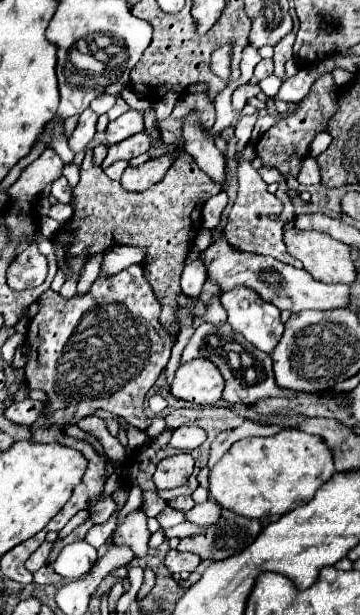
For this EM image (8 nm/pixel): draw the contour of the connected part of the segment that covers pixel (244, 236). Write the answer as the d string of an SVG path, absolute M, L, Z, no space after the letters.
M257 112L251 116L243 116L241 122L235 128L235 136L237 136L237 150L235 150L235 160L237 160L237 180L239 180L239 192L237 192L237 200L227 216L227 224L223 228L223 236L227 238L227 242L231 246L235 246L235 250L243 250L243 252L253 252L253 254L263 254L263 256L273 256L283 264L301 268L301 262L297 258L293 258L285 244L283 244L283 222L281 220L271 220L271 216L279 216L283 210L283 204L277 196L267 192L267 184L261 180L259 172L251 166L251 162L243 160L243 150L247 146L247 142L251 140L251 128L257 122Z

